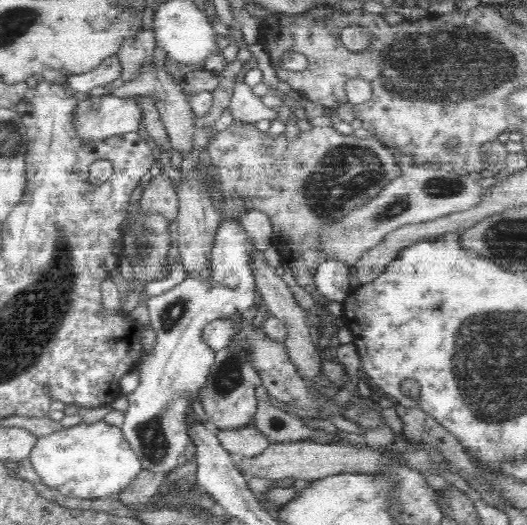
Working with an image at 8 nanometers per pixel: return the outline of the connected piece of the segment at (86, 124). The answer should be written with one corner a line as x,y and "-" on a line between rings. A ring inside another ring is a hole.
101,95
80,101
76,106
76,135
92,143
93,140
110,139
112,136
137,132
142,122
142,109
136,99
140,96
120,98
116,95

